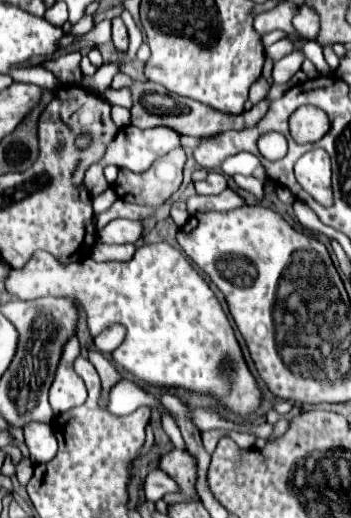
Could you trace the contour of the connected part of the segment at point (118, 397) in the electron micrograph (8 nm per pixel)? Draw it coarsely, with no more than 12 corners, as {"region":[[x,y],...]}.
{"region":[[119,381],[109,389],[107,409],[127,415],[139,405],[167,409],[157,397],[131,381]]}

